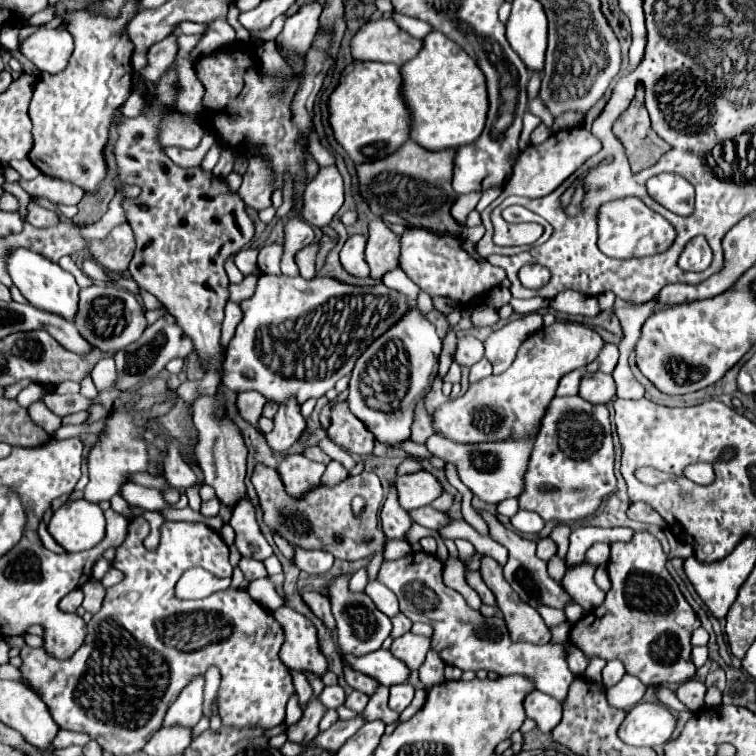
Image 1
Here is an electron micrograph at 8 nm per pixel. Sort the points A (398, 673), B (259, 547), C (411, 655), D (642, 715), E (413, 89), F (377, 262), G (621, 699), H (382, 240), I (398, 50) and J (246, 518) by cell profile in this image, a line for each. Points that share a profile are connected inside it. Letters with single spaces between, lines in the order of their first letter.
A
B J
C
D
E
F H
G
I

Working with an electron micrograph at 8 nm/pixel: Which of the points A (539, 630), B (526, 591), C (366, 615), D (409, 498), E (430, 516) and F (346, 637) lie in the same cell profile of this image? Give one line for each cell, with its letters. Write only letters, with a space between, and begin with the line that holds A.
A
B
C F
D
E

